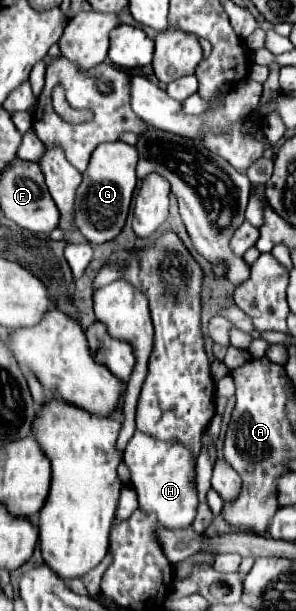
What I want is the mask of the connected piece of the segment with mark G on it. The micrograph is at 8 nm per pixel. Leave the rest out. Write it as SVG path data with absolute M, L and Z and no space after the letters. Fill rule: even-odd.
M106 142L92 152L88 168L82 172L82 182L76 188L76 204L72 216L78 232L88 242L92 244L110 242L124 228L130 208L130 198L138 180L136 162L138 162L136 148L126 142Z

